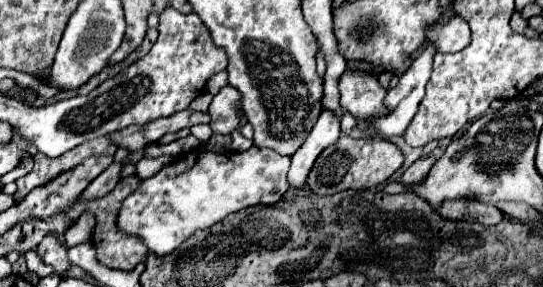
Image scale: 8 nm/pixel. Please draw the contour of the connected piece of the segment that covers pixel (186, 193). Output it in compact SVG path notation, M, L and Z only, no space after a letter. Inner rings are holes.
M264 147L220 155L206 149L182 153L178 161L164 165L154 177L140 179L140 187L124 199L116 225L126 235L140 235L156 255L168 255L194 231L208 229L240 209L274 205L288 191L288 167L290 157Z

